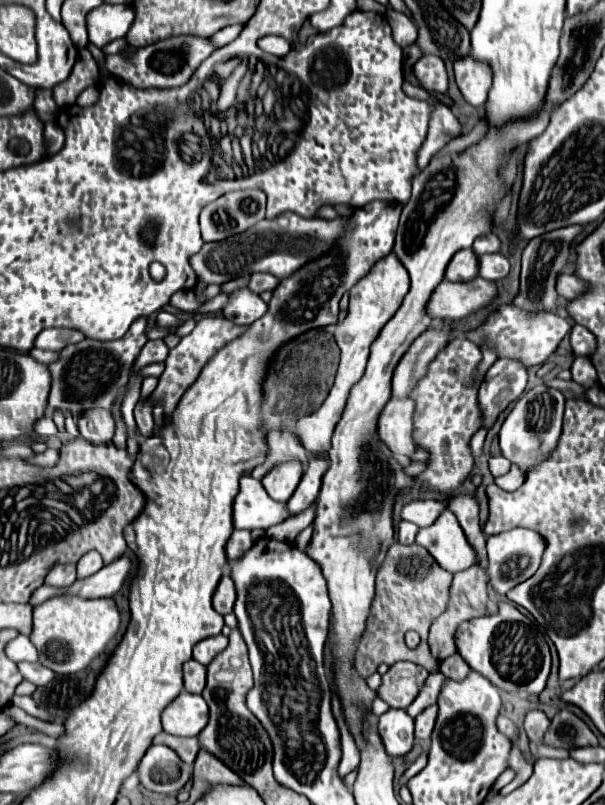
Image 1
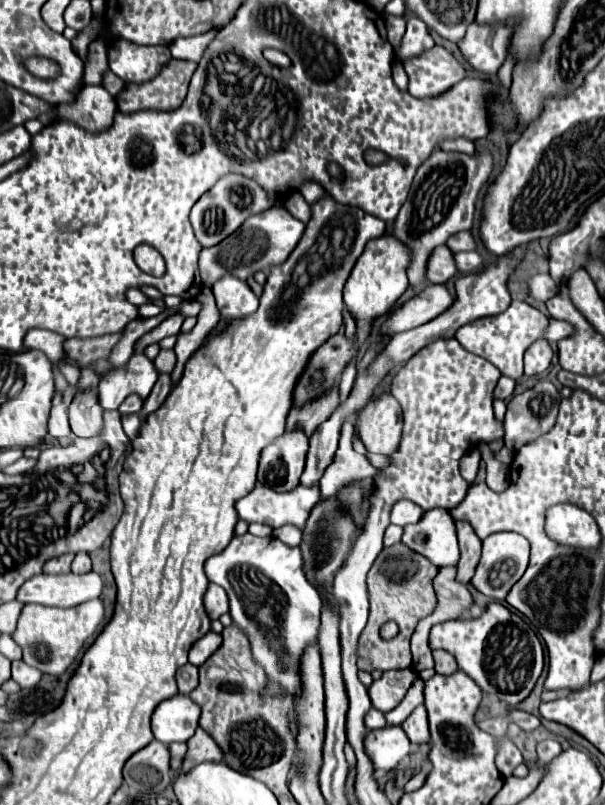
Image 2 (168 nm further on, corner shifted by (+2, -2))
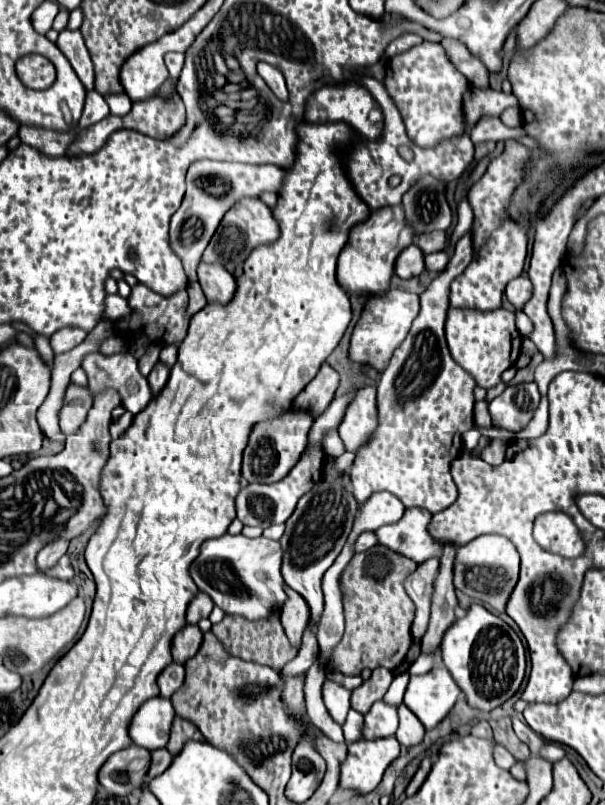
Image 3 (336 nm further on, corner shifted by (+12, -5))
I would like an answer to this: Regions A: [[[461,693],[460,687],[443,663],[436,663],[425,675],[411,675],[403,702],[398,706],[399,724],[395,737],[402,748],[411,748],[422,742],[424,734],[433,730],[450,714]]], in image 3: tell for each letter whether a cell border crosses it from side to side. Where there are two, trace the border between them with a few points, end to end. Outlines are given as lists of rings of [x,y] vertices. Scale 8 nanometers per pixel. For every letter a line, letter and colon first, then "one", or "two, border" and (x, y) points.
A: two, border (402, 703), (421, 722), (426, 731)

